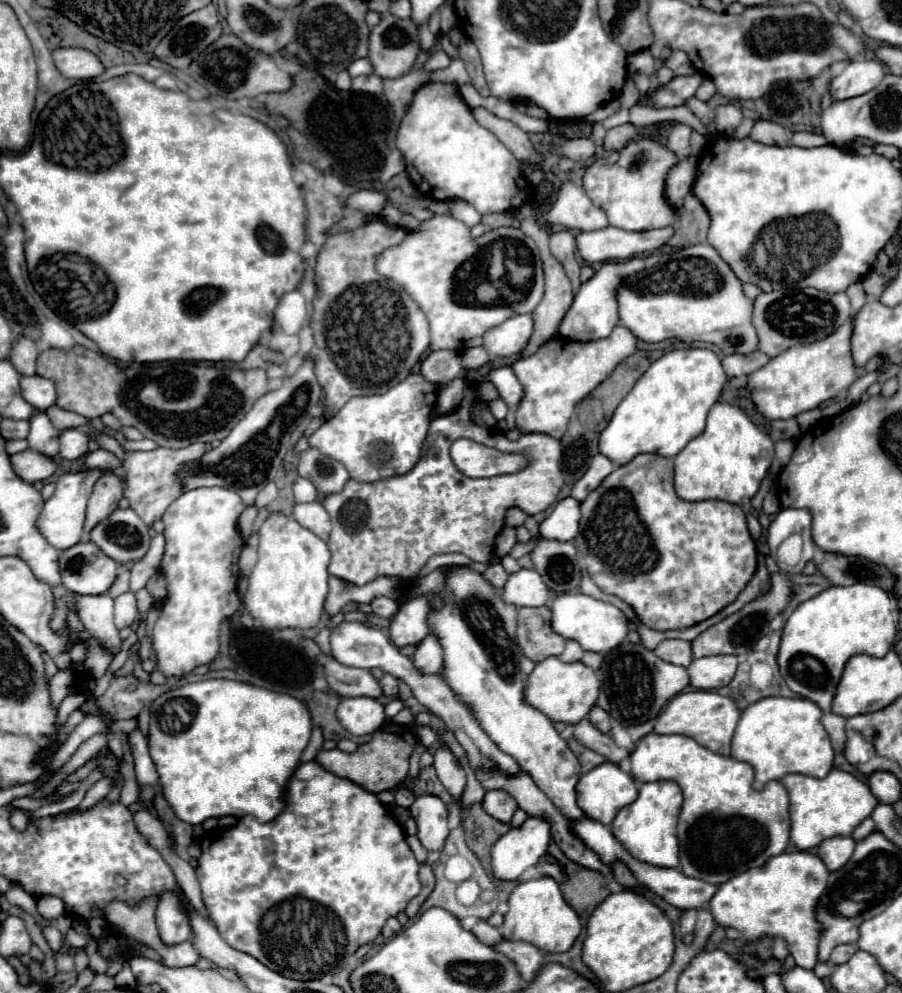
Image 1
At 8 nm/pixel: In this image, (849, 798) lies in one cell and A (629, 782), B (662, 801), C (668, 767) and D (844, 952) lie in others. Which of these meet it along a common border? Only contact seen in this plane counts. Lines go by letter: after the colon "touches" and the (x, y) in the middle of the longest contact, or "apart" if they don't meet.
A: apart
B: apart
C: touches (788, 810)
D: apart

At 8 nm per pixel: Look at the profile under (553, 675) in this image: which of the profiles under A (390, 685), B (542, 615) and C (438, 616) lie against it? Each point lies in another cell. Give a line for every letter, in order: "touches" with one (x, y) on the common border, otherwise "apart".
A: apart
B: touches (546, 658)
C: touches (534, 706)

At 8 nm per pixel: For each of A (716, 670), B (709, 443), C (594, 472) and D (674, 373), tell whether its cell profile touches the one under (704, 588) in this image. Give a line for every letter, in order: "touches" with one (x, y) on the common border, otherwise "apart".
A: apart
B: touches (703, 499)
C: touches (599, 484)
D: touches (645, 452)

